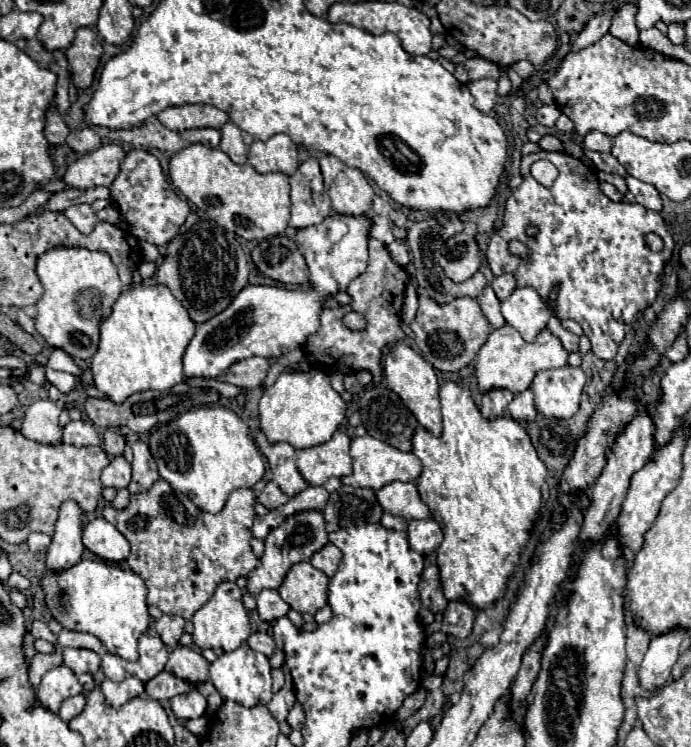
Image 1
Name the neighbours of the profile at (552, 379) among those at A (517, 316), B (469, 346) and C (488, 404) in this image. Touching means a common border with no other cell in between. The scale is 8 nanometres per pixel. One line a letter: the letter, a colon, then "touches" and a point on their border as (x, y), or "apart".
A: apart
B: apart
C: apart

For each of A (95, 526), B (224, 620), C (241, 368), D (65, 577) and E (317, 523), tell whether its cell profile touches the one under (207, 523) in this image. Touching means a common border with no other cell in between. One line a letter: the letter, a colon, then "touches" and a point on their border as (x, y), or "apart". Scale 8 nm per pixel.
A: touches (125, 538)
B: touches (211, 596)
C: apart
D: touches (144, 583)
E: touches (255, 567)

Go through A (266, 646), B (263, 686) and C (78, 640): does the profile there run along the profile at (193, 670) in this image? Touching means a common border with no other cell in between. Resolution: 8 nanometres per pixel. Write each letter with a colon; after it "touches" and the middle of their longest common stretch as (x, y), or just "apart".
A: apart
B: touches (209, 673)
C: apart

